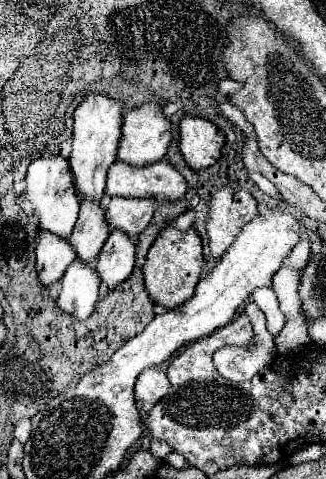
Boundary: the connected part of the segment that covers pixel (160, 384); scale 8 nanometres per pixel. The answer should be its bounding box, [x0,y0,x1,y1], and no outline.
[135,368,169,404]

